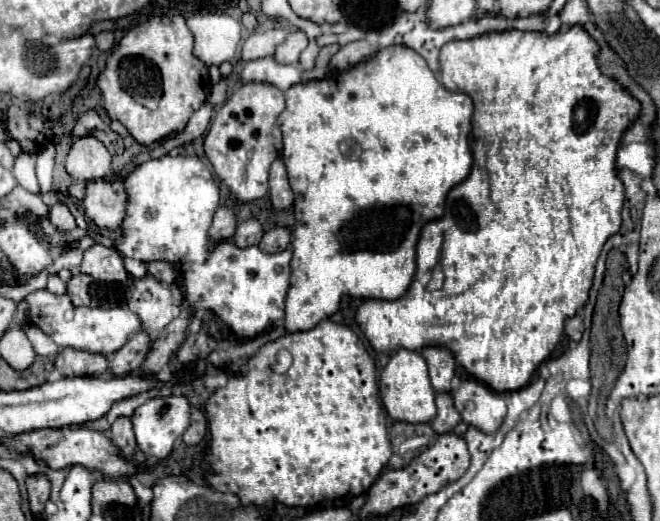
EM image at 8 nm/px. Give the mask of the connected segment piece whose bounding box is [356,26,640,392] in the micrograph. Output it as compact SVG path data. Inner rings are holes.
M572 26L566 30L560 30L552 36L546 36L544 32L494 32L486 34L474 40L454 40L448 42L440 50L440 80L446 90L450 92L466 92L472 102L474 102L474 116L472 116L472 172L470 176L458 184L456 188L450 190L448 194L448 204L446 204L446 214L442 218L430 220L422 232L420 240L416 246L416 274L414 282L410 284L408 292L392 302L384 300L366 300L358 310L356 310L356 322L360 330L364 332L366 340L378 354L394 354L400 348L420 352L422 348L428 348L430 344L440 346L440 348L450 348L454 352L454 360L476 380L482 380L488 388L494 392L512 392L524 388L538 366L552 354L556 344L562 338L564 332L564 322L566 318L572 318L586 302L588 302L588 292L592 288L592 278L594 278L594 266L600 256L600 250L604 248L604 242L614 236L620 230L620 210L624 204L624 186L616 178L616 148L620 144L620 138L624 130L630 126L630 122L636 118L640 104L626 94L626 90L620 88L618 82L612 78L606 78L598 64L596 64L596 54L598 54L598 44L580 28ZM440 268L444 274L444 284L440 290L430 290L428 282L432 280L434 270Z

